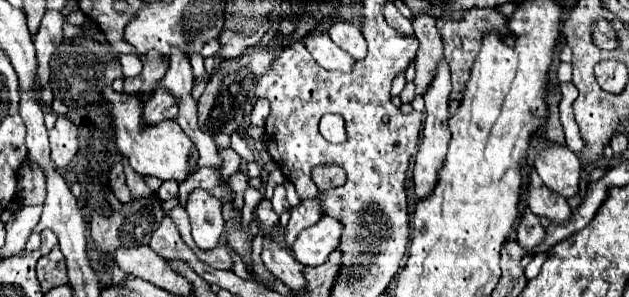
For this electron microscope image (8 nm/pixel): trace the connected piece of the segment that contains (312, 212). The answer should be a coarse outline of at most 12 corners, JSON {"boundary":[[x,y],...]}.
{"boundary":[[301,201],[291,209],[285,243],[293,245],[303,229],[323,217],[321,201]]}

